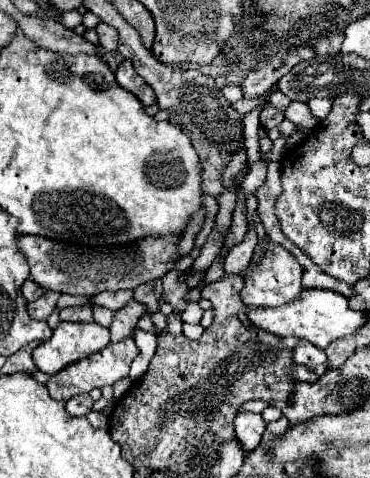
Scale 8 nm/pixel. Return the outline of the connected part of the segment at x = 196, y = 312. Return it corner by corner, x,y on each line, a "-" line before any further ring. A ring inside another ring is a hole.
189,303
182,313
182,320
185,323
199,324
203,313
204,311
200,308
198,303

